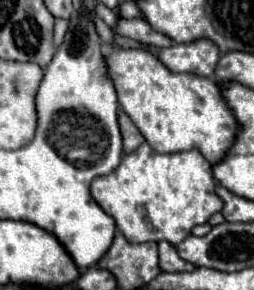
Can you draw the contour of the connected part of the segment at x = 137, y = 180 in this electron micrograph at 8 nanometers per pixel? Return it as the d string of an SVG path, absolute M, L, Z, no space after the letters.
M147 143L125 155L113 173L95 177L91 197L115 219L117 229L129 243L169 241L177 245L195 225L207 223L213 213L223 209L223 201L215 195L211 163L197 149L161 155Z

